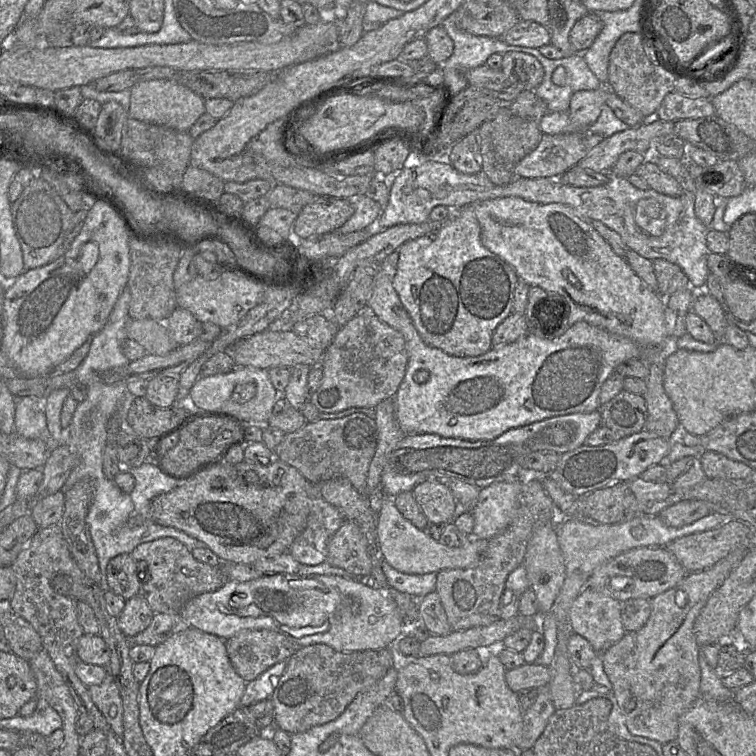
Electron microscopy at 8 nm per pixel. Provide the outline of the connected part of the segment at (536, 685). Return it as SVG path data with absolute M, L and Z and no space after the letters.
M524 664L513 670L506 671L507 686L515 693L525 689L539 689L549 685L552 680L551 667L539 664Z

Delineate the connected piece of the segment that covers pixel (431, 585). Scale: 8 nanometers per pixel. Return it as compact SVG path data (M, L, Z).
M382 559L381 569L387 579L389 587L420 599L435 591L436 573L427 574L405 574L392 568Z

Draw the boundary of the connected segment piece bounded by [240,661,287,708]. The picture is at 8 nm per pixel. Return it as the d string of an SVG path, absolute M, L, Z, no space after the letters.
M287 661L278 662L256 679L248 682L241 698L240 707L248 708L256 702L271 699L274 689L286 667Z

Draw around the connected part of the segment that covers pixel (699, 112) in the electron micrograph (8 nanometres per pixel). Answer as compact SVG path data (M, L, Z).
M672 91L664 97L655 113L656 118L672 122L712 115L715 115L715 108L711 103L711 98L692 99L676 91Z

